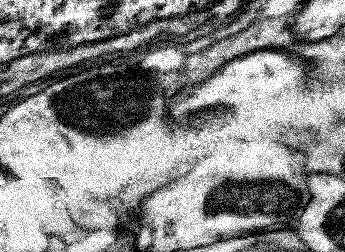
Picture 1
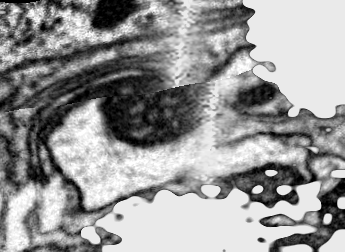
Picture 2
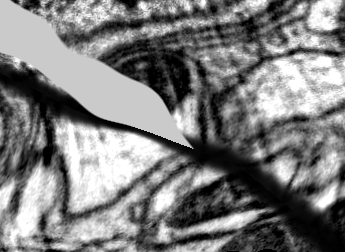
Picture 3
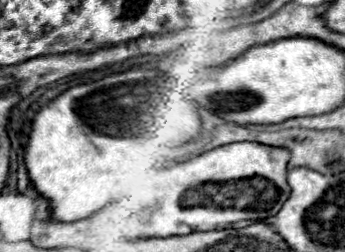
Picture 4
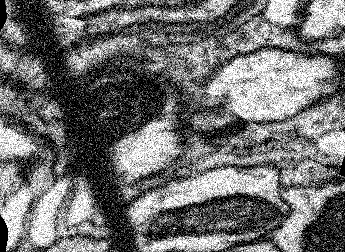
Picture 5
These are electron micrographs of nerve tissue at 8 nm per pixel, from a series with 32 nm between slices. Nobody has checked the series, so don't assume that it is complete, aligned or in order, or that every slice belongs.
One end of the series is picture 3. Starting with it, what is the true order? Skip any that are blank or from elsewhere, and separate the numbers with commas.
3, 5, 2, 4, 1

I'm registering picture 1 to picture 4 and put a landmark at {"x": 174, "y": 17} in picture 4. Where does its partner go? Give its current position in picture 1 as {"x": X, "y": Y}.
{"x": 146, "y": 13}

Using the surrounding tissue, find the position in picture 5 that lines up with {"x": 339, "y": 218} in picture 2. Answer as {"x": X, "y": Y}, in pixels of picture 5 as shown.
{"x": 321, "y": 248}

